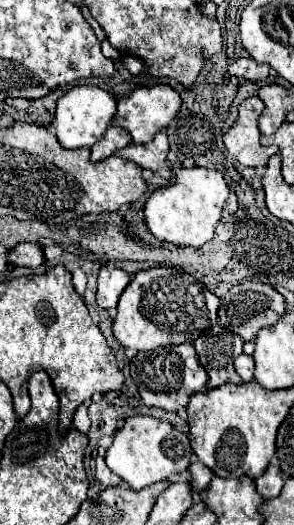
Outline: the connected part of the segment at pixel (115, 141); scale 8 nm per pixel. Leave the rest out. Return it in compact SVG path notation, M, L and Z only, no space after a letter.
M109 126L109 130L107 130L105 136L101 138L101 142L97 142L97 144L91 148L91 160L93 160L93 162L101 162L101 160L113 156L117 150L125 148L127 144L131 144L129 132L123 130L123 128L117 128L117 126Z

